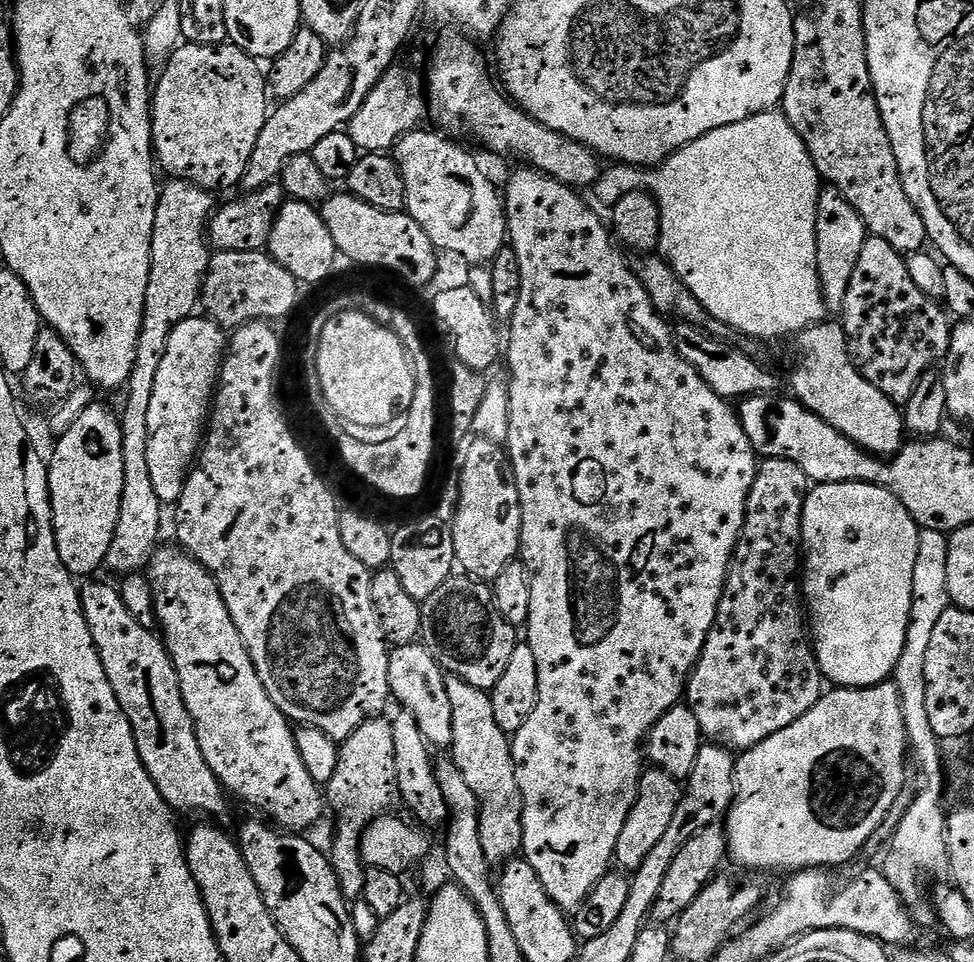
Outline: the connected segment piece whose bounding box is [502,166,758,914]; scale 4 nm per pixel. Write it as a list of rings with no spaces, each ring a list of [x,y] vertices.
[[[520,166],[515,169],[517,172],[508,180],[508,193],[503,193],[504,209],[507,212],[507,239],[510,241],[510,247],[514,254],[518,254],[518,266],[522,270],[522,294],[518,294],[518,306],[514,309],[514,318],[507,325],[508,328],[508,346],[506,342],[506,356],[508,352],[508,368],[510,379],[508,381],[508,393],[510,394],[510,434],[506,441],[506,451],[512,469],[512,479],[516,482],[518,498],[520,499],[520,509],[522,510],[522,526],[520,527],[520,550],[519,559],[526,566],[528,577],[530,578],[530,618],[526,625],[526,642],[530,650],[534,650],[534,659],[538,661],[538,702],[534,706],[534,714],[512,737],[512,757],[514,758],[514,774],[518,778],[518,790],[522,794],[524,803],[524,813],[522,814],[522,830],[524,831],[524,847],[522,849],[523,859],[527,860],[530,866],[541,879],[542,886],[545,887],[546,894],[557,904],[560,911],[565,914],[575,914],[584,904],[584,899],[591,894],[594,886],[603,876],[609,875],[610,868],[608,863],[613,863],[616,847],[618,846],[618,834],[622,834],[622,826],[626,826],[626,818],[636,801],[638,786],[642,775],[640,768],[640,756],[642,760],[642,745],[648,737],[648,732],[658,722],[664,714],[670,709],[681,703],[688,686],[688,677],[696,668],[698,658],[702,654],[702,646],[706,646],[706,638],[716,621],[718,606],[724,597],[724,585],[728,582],[728,569],[732,567],[732,555],[736,549],[738,538],[742,534],[742,526],[746,518],[746,502],[750,498],[750,490],[754,486],[754,478],[758,467],[758,457],[750,438],[746,436],[746,430],[742,430],[740,413],[735,407],[732,408],[727,399],[719,396],[705,380],[682,358],[682,354],[676,348],[673,329],[669,321],[656,311],[646,290],[640,285],[640,280],[635,271],[627,264],[622,257],[616,253],[617,245],[610,235],[609,229],[600,221],[600,216],[583,200],[581,193],[574,188],[568,188],[562,182],[558,182],[553,176],[545,176],[542,172],[537,172],[535,168]]]

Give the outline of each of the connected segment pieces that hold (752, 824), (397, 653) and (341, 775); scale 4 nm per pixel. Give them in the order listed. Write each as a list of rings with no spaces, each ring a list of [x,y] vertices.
[[[885,682],[875,684],[869,688],[841,688],[833,687],[821,695],[820,701],[802,718],[790,722],[790,726],[777,728],[769,731],[764,740],[747,750],[739,753],[736,762],[736,799],[732,801],[731,808],[728,809],[726,817],[726,835],[728,838],[728,856],[736,859],[741,864],[741,869],[752,874],[760,872],[803,872],[807,868],[818,868],[821,870],[835,869],[835,864],[848,864],[861,851],[868,847],[870,834],[882,826],[886,814],[890,814],[890,806],[894,806],[894,801],[904,785],[906,769],[904,769],[904,759],[909,759],[910,745],[908,742],[908,731],[902,718],[902,706],[900,705],[900,695],[895,683]]]
[[[423,643],[407,644],[401,648],[393,647],[388,657],[388,686],[391,695],[400,703],[405,712],[414,714],[418,730],[433,749],[451,749],[454,730],[450,714],[450,698],[446,694],[446,673],[432,656],[432,651]]]
[[[373,718],[358,726],[350,738],[339,745],[338,766],[334,778],[326,785],[326,800],[336,811],[336,837],[332,840],[330,859],[338,877],[338,886],[345,900],[355,902],[364,894],[366,865],[360,856],[360,839],[364,829],[389,811],[392,799],[397,799],[396,767],[394,766],[394,730],[392,720]]]

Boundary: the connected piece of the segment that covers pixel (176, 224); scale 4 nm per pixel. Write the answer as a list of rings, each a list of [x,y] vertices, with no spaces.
[[[175,178],[160,188],[160,201],[154,214],[152,257],[150,258],[150,282],[146,286],[142,330],[138,334],[138,350],[134,356],[134,370],[126,385],[128,401],[124,413],[118,419],[122,430],[122,462],[126,478],[122,486],[122,502],[118,510],[118,526],[114,530],[114,542],[104,563],[107,571],[124,576],[127,572],[147,569],[148,562],[160,540],[160,511],[162,505],[150,479],[150,465],[146,463],[146,442],[150,438],[150,398],[154,394],[154,381],[162,366],[170,334],[174,326],[187,320],[197,311],[202,300],[204,279],[208,273],[210,245],[208,221],[217,207],[217,197],[185,180]]]

